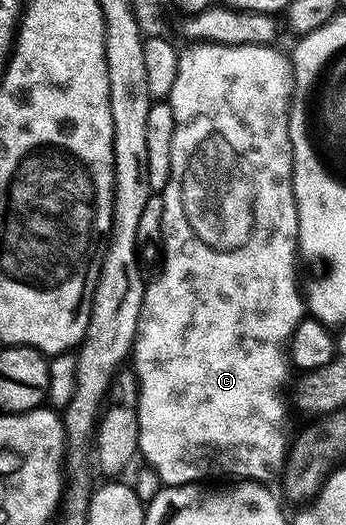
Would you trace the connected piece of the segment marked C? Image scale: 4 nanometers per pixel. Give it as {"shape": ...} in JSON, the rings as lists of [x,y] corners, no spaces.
{"shape":[[[197,40],[197,41],[194,41],[194,42],[193,42],[193,43],[192,43],[192,44],[189,44],[189,47],[187,47],[187,48],[186,48],[186,50],[184,50],[184,49],[182,49],[182,50],[181,50],[181,51],[180,51],[180,54],[179,54],[179,72],[178,72],[178,73],[177,73],[177,75],[176,75],[176,76],[175,76],[175,84],[174,84],[174,85],[173,85],[173,87],[172,87],[172,88],[171,88],[171,92],[170,92],[170,93],[169,93],[169,97],[168,97],[168,99],[167,99],[167,101],[168,101],[168,104],[169,104],[169,107],[170,107],[170,108],[171,108],[171,112],[172,112],[172,113],[173,113],[173,115],[174,115],[174,116],[175,116],[175,136],[171,136],[171,176],[170,176],[170,177],[169,177],[169,179],[168,179],[168,180],[167,180],[167,184],[166,184],[166,185],[165,185],[165,188],[164,188],[164,191],[163,191],[163,228],[162,228],[162,229],[161,229],[161,245],[162,245],[162,247],[163,247],[163,261],[162,261],[162,263],[161,263],[161,265],[160,265],[160,267],[159,267],[159,273],[158,273],[158,274],[157,274],[157,275],[156,275],[156,277],[154,277],[154,278],[153,278],[153,279],[152,279],[152,281],[150,281],[150,282],[149,282],[149,283],[148,283],[148,285],[146,285],[146,287],[145,287],[145,295],[144,295],[144,296],[143,296],[143,304],[142,304],[142,305],[141,305],[141,311],[140,311],[140,312],[139,312],[139,328],[138,328],[138,329],[137,329],[137,335],[136,335],[136,336],[135,336],[135,340],[134,340],[134,341],[133,341],[133,352],[132,352],[132,355],[131,355],[131,369],[132,369],[132,371],[133,371],[133,373],[134,373],[134,374],[136,374],[136,375],[137,375],[137,392],[136,392],[136,395],[137,395],[137,415],[138,415],[138,416],[139,416],[139,444],[138,444],[138,445],[137,445],[137,448],[138,448],[138,451],[139,451],[139,454],[140,454],[140,457],[141,457],[141,458],[142,458],[142,459],[143,459],[143,458],[144,458],[144,457],[145,457],[145,458],[146,458],[146,460],[147,460],[147,461],[149,461],[149,466],[150,466],[150,468],[151,468],[151,469],[153,469],[153,470],[154,470],[154,472],[155,472],[155,473],[157,473],[157,474],[158,474],[158,476],[159,476],[159,477],[161,477],[161,478],[162,478],[162,480],[163,480],[163,481],[162,481],[162,483],[164,483],[164,485],[165,485],[165,486],[188,486],[188,485],[190,485],[190,484],[201,484],[201,483],[204,483],[204,482],[205,482],[205,481],[206,481],[206,480],[213,480],[213,479],[216,479],[216,478],[213,478],[213,477],[215,477],[215,476],[216,476],[216,474],[218,474],[218,476],[219,476],[219,477],[221,477],[221,478],[218,478],[218,479],[221,479],[221,480],[248,480],[248,481],[251,481],[251,482],[260,482],[260,483],[262,483],[262,484],[265,484],[265,483],[268,483],[268,482],[269,482],[269,481],[270,481],[270,480],[269,480],[269,479],[268,479],[268,478],[273,478],[273,479],[276,479],[276,478],[277,478],[277,477],[278,477],[278,475],[280,475],[280,473],[281,473],[281,471],[282,471],[282,469],[283,469],[283,467],[284,467],[284,464],[285,464],[285,459],[286,459],[286,457],[287,457],[287,438],[286,438],[286,442],[285,442],[285,404],[284,404],[284,402],[283,402],[283,401],[282,401],[282,400],[281,400],[281,385],[283,385],[283,384],[284,384],[284,382],[285,382],[285,366],[286,366],[286,367],[287,367],[287,343],[288,343],[288,341],[289,341],[289,337],[290,337],[290,336],[292,336],[292,334],[293,334],[293,333],[294,333],[294,332],[295,332],[295,328],[296,328],[296,327],[297,327],[297,326],[298,326],[298,325],[299,325],[299,323],[301,323],[301,319],[302,319],[302,318],[304,318],[304,317],[306,317],[306,314],[307,314],[307,307],[306,307],[306,304],[305,304],[305,300],[304,300],[304,297],[303,297],[303,290],[302,290],[302,287],[301,287],[301,286],[300,286],[300,285],[299,285],[299,278],[298,278],[298,282],[297,282],[297,266],[298,266],[298,270],[299,270],[299,251],[298,251],[298,248],[297,248],[297,233],[298,233],[298,232],[299,232],[299,220],[298,220],[298,219],[297,219],[297,205],[296,205],[296,204],[295,204],[295,192],[294,192],[294,191],[293,191],[293,149],[292,149],[292,148],[291,148],[291,136],[290,136],[290,135],[289,135],[289,107],[290,107],[290,106],[292,106],[292,104],[293,104],[293,64],[292,64],[292,61],[291,61],[291,58],[290,58],[290,55],[289,55],[289,54],[288,54],[288,53],[285,53],[285,54],[280,54],[280,52],[279,52],[279,51],[277,51],[277,49],[278,49],[278,47],[277,47],[277,46],[276,46],[276,45],[271,45],[271,46],[252,46],[252,45],[251,45],[251,44],[239,44],[239,45],[238,45],[238,46],[232,46],[232,45],[231,45],[231,44],[221,44],[221,43],[219,43],[219,42],[205,42],[205,41],[202,41],[202,40]]]}

